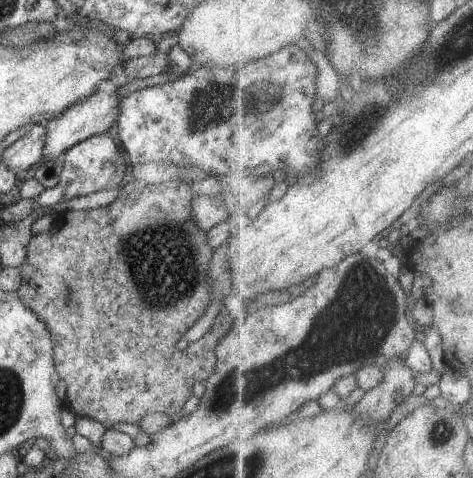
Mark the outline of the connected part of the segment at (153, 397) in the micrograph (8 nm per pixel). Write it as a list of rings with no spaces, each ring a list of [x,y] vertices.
[[[152,162],[152,185],[145,183],[143,180],[134,180],[134,182],[130,182],[126,184],[126,186],[121,187],[121,194],[112,202],[109,206],[99,207],[96,209],[87,209],[84,211],[66,211],[61,214],[55,214],[51,217],[50,223],[50,231],[44,232],[42,234],[38,234],[38,236],[32,236],[30,243],[27,247],[27,254],[24,264],[18,267],[20,271],[20,275],[22,275],[22,285],[17,290],[17,294],[19,298],[22,300],[22,303],[25,306],[28,306],[36,315],[39,320],[42,320],[44,324],[47,324],[47,328],[49,332],[53,334],[52,340],[54,344],[54,353],[53,362],[57,371],[57,374],[61,380],[66,383],[66,398],[63,402],[63,405],[66,409],[71,410],[76,416],[89,417],[94,421],[97,421],[99,424],[104,426],[105,431],[108,431],[115,424],[118,423],[129,423],[133,425],[139,425],[142,418],[144,418],[147,414],[151,413],[162,413],[170,416],[175,422],[182,418],[183,415],[183,406],[185,403],[193,396],[193,386],[196,381],[204,381],[209,378],[210,374],[215,370],[215,365],[217,362],[217,357],[215,356],[215,347],[218,344],[218,340],[222,339],[228,332],[228,321],[226,318],[222,317],[216,324],[213,326],[211,334],[207,334],[204,339],[200,339],[195,345],[181,352],[176,348],[176,344],[180,341],[181,338],[185,336],[185,333],[195,324],[195,322],[204,314],[207,310],[207,307],[213,304],[215,301],[223,301],[223,287],[220,284],[215,276],[214,262],[215,262],[215,235],[207,234],[203,232],[202,229],[198,228],[196,225],[195,219],[192,218],[193,211],[191,208],[191,203],[195,200],[196,193],[192,192],[192,187],[195,183],[200,182],[202,184],[201,188],[198,188],[198,194],[207,195],[212,193],[217,187],[220,185],[212,174],[208,174],[208,172],[204,172],[204,170],[200,169],[200,166],[190,167],[190,166],[168,166],[168,164],[162,164],[162,162]]]

